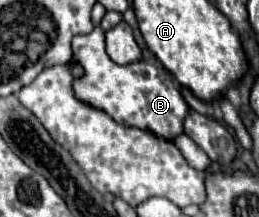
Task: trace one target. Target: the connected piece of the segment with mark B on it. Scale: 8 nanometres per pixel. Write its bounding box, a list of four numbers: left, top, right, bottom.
[73,25,191,141]

